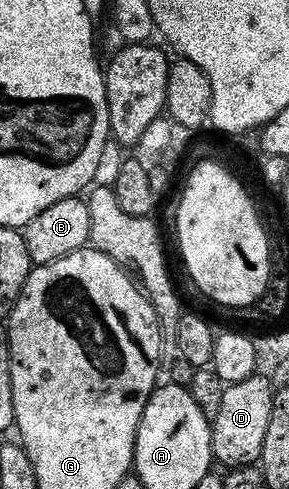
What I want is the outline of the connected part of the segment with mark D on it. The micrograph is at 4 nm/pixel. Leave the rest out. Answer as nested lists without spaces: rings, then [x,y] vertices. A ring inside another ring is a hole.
[[[254,372],[247,379],[226,385],[219,412],[215,412],[209,428],[214,463],[222,462],[225,468],[232,468],[251,466],[260,459],[263,436],[267,436],[267,420],[271,420],[273,392],[270,379],[261,372]]]

